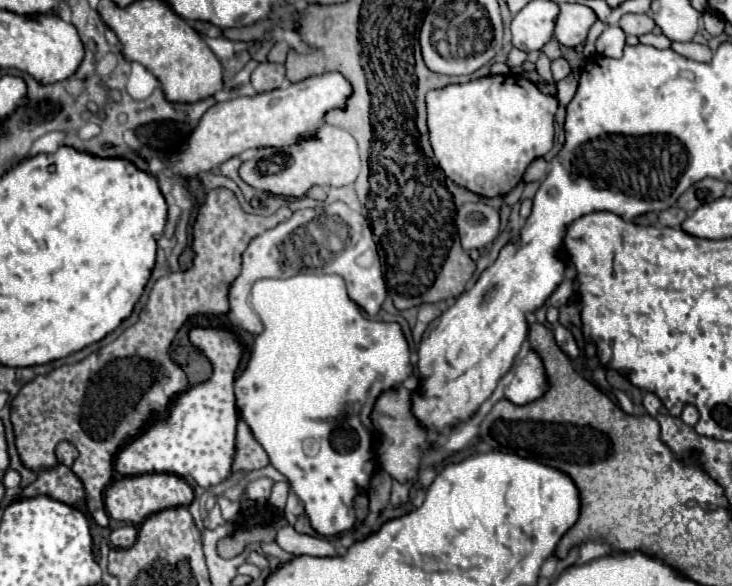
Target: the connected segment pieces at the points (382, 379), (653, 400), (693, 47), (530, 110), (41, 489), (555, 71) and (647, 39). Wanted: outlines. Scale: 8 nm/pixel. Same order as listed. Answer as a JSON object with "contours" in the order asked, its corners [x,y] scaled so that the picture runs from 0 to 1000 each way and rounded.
{"contours":[[[[407,468],[391,478],[352,478],[344,491],[344,522],[352,532],[361,563],[347,577],[344,584],[344,597],[342,597],[342,614],[336,621],[336,628],[328,635],[328,642],[320,652],[320,676],[322,676],[322,700],[325,700],[325,713],[333,717],[339,724],[339,730],[344,734],[347,747],[352,751],[352,758],[363,768],[369,792],[385,805],[391,812],[391,819],[396,823],[399,836],[407,843],[407,850],[415,857],[415,870],[426,891],[426,901],[434,911],[464,911],[473,908],[484,898],[484,846],[489,840],[497,840],[505,812],[511,809],[514,788],[511,771],[508,771],[508,724],[505,724],[505,700],[511,693],[511,683],[519,669],[538,662],[541,655],[546,655],[549,648],[555,648],[557,642],[563,642],[563,621],[560,621],[560,597],[557,597],[557,584],[549,570],[549,560],[544,553],[530,553],[530,549],[508,549],[503,543],[497,543],[497,536],[492,536],[492,526],[475,509],[473,502],[473,488],[470,478],[464,471],[451,471],[451,468]]],[[[883,669],[880,672],[880,696],[883,696],[883,703],[888,706],[888,710],[896,710],[899,706],[899,700],[902,700],[902,693],[904,693],[904,686],[899,683],[899,676],[893,676],[891,669]]],[[[940,72],[937,75],[937,99],[951,102],[951,106],[970,106],[973,102],[973,85],[967,78]]],[[[661,130],[637,143],[617,143],[590,154],[582,164],[582,184],[590,259],[598,270],[609,304],[656,334],[675,338],[694,331],[713,307],[721,280],[743,266],[757,246],[757,191],[762,184],[762,171],[740,160],[724,137],[713,130]]],[[[77,792],[71,799],[60,799],[52,805],[52,816],[36,829],[27,843],[27,850],[41,850],[41,846],[68,846],[79,857],[87,860],[107,860],[115,853],[115,829],[109,816],[87,792]]],[[[762,99],[754,106],[754,133],[762,140],[762,137],[770,137],[773,130],[779,126],[779,113],[770,99]]],[[[904,58],[874,61],[874,72],[877,72],[877,75],[885,75],[885,78],[893,78],[893,82],[899,82],[899,85],[907,85],[907,82],[915,82],[915,78],[918,78],[918,68],[913,68],[913,65],[904,61]]]]}

